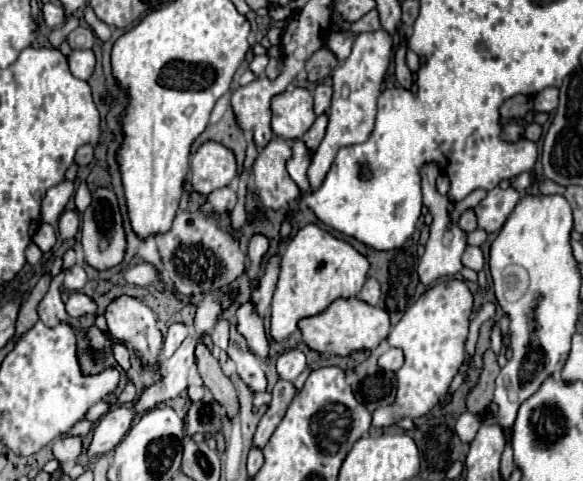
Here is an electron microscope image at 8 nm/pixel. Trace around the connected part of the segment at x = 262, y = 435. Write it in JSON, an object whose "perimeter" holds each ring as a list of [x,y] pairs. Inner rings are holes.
{"perimeter":[[[279,380],[275,384],[275,388],[273,388],[273,400],[271,400],[267,412],[263,414],[263,418],[261,418],[259,426],[257,426],[257,432],[253,436],[253,446],[255,448],[263,448],[269,442],[271,434],[275,432],[277,424],[281,422],[281,418],[283,418],[287,406],[289,406],[291,398],[295,396],[295,392],[297,392],[295,386],[291,382],[287,382],[287,380]]]}

